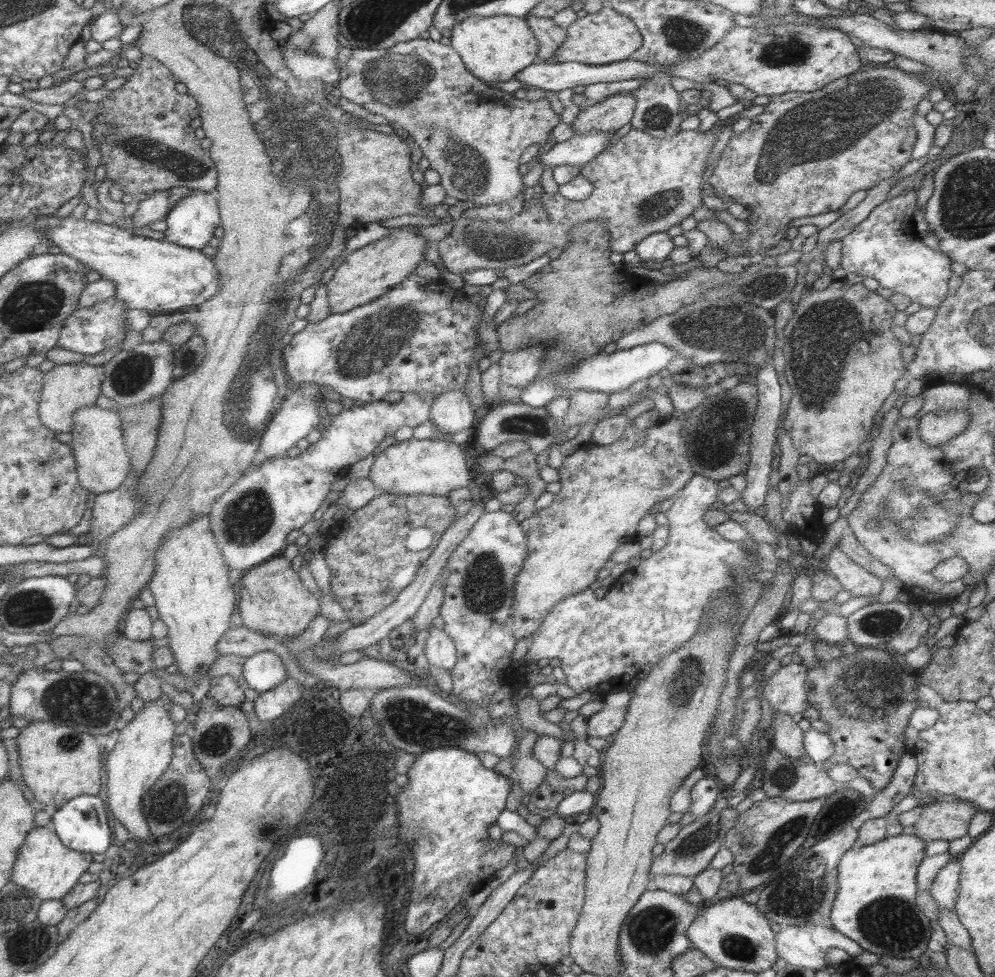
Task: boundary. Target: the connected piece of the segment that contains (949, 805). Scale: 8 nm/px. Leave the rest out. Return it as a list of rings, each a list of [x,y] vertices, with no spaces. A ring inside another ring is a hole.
[[[968,801],[928,803],[914,825],[914,835],[926,841],[956,840],[968,834],[972,818],[979,808]]]

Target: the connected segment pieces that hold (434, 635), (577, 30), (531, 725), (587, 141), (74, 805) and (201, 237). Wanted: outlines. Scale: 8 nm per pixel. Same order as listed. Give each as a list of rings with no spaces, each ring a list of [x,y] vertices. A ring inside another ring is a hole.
[[[432,626],[426,639],[426,654],[428,662],[426,665],[436,665],[444,670],[452,670],[457,661],[457,650],[455,642],[446,634],[444,629],[438,629]]]
[[[605,4],[601,11],[588,13],[568,26],[566,40],[554,51],[553,57],[548,61],[606,65],[631,58],[631,54],[638,50],[642,43],[643,36],[634,22]]]
[[[532,696],[525,697],[518,705],[519,711],[516,716],[519,718],[524,731],[537,732],[539,737],[552,736],[559,740],[564,740],[564,731],[559,727],[559,724],[548,722],[546,718],[540,716],[540,701]]]
[[[593,130],[586,134],[574,134],[568,140],[557,142],[550,150],[537,155],[537,160],[545,166],[547,174],[555,166],[568,164],[572,167],[583,167],[599,152],[609,146],[612,132]]]
[[[81,794],[71,798],[60,808],[52,810],[51,827],[59,835],[64,846],[82,853],[104,853],[112,844],[112,832],[108,825],[106,805],[104,800],[91,794]]]
[[[198,191],[186,195],[165,218],[168,229],[165,240],[176,246],[202,250],[209,245],[221,217],[214,192]]]

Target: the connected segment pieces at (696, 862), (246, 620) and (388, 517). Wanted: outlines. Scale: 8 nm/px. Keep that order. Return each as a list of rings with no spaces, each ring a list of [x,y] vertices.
[[[724,805],[710,809],[710,812],[691,824],[681,828],[680,833],[665,844],[663,853],[653,858],[650,880],[656,875],[677,874],[680,876],[696,876],[709,866],[716,853],[725,844],[726,832],[736,826],[739,812],[733,807]]]
[[[280,555],[245,572],[237,585],[237,608],[242,618],[243,626],[266,636],[278,636],[286,640],[287,636],[302,634],[309,622],[320,613],[319,598],[302,583],[300,575],[292,569],[291,561]]]
[[[392,494],[378,496],[353,514],[323,529],[326,544],[322,550],[331,570],[331,590],[346,611],[346,620],[362,624],[389,607],[416,576],[423,562],[433,553],[444,531],[454,522],[456,510],[447,496],[430,494]]]

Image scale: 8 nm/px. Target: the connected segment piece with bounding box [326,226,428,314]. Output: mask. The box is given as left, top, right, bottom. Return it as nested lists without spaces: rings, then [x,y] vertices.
[[[412,227],[396,228],[390,232],[390,236],[348,254],[336,270],[334,278],[326,284],[332,313],[365,306],[416,274],[416,267],[425,259],[424,250],[428,240],[422,229]]]

